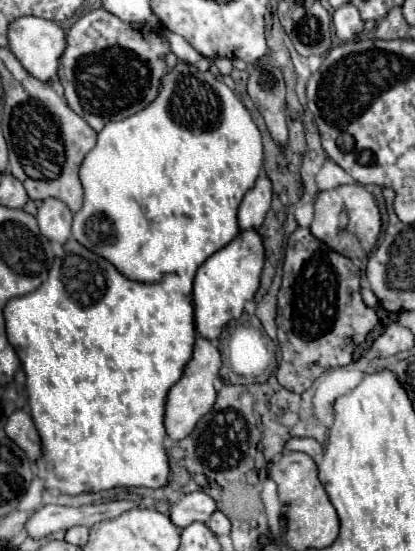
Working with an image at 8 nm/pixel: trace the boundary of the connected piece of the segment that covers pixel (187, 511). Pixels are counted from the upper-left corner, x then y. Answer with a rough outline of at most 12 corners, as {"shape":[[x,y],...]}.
{"shape":[[195,491],[169,503],[177,527],[207,521],[215,509],[209,495]]}

